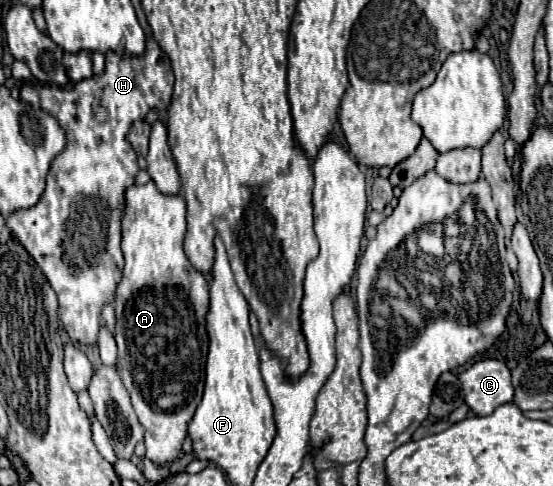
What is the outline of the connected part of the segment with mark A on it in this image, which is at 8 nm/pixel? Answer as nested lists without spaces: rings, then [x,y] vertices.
[[[153,180],[143,186],[129,186],[125,190],[125,210],[121,218],[123,230],[123,256],[125,276],[117,288],[125,290],[125,304],[117,316],[115,340],[119,348],[117,368],[127,388],[131,388],[133,406],[139,422],[145,428],[145,458],[155,466],[171,464],[181,454],[181,442],[187,436],[187,426],[203,396],[205,362],[207,362],[207,312],[209,312],[209,286],[201,272],[197,272],[183,254],[183,238],[187,232],[187,204],[181,194],[161,194]]]

